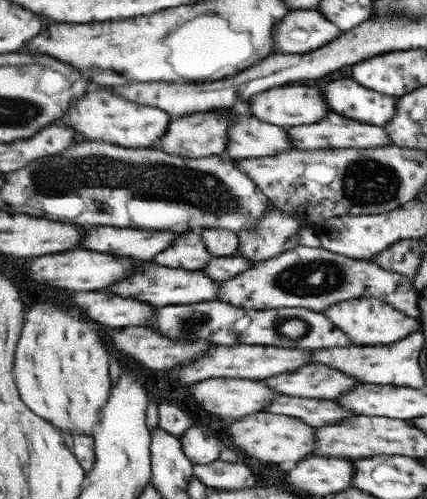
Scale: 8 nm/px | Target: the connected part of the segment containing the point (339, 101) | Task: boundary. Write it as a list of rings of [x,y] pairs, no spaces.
[[[354,79],[326,83],[324,95],[332,111],[362,123],[386,125],[396,115],[396,97],[372,91]]]

